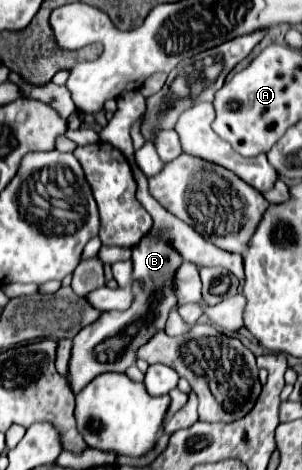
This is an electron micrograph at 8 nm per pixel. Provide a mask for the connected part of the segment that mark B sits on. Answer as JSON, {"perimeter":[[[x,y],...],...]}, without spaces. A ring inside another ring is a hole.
{"perimeter":[[[147,233],[133,249],[133,275],[127,287],[133,291],[133,303],[125,311],[105,311],[101,317],[83,327],[73,337],[73,351],[71,351],[71,377],[69,383],[79,393],[85,385],[89,385],[95,377],[101,373],[125,373],[137,359],[139,347],[149,343],[159,331],[165,329],[169,311],[177,305],[177,293],[175,293],[175,273],[183,263],[183,257],[173,249],[173,245],[167,239],[161,239],[153,233]],[[117,339],[119,349],[117,351],[95,351],[97,345]]]}

